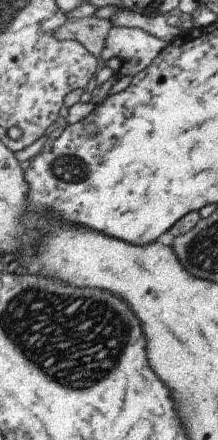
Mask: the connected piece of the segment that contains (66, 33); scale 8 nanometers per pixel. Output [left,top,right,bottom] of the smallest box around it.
[55,17,112,69]

